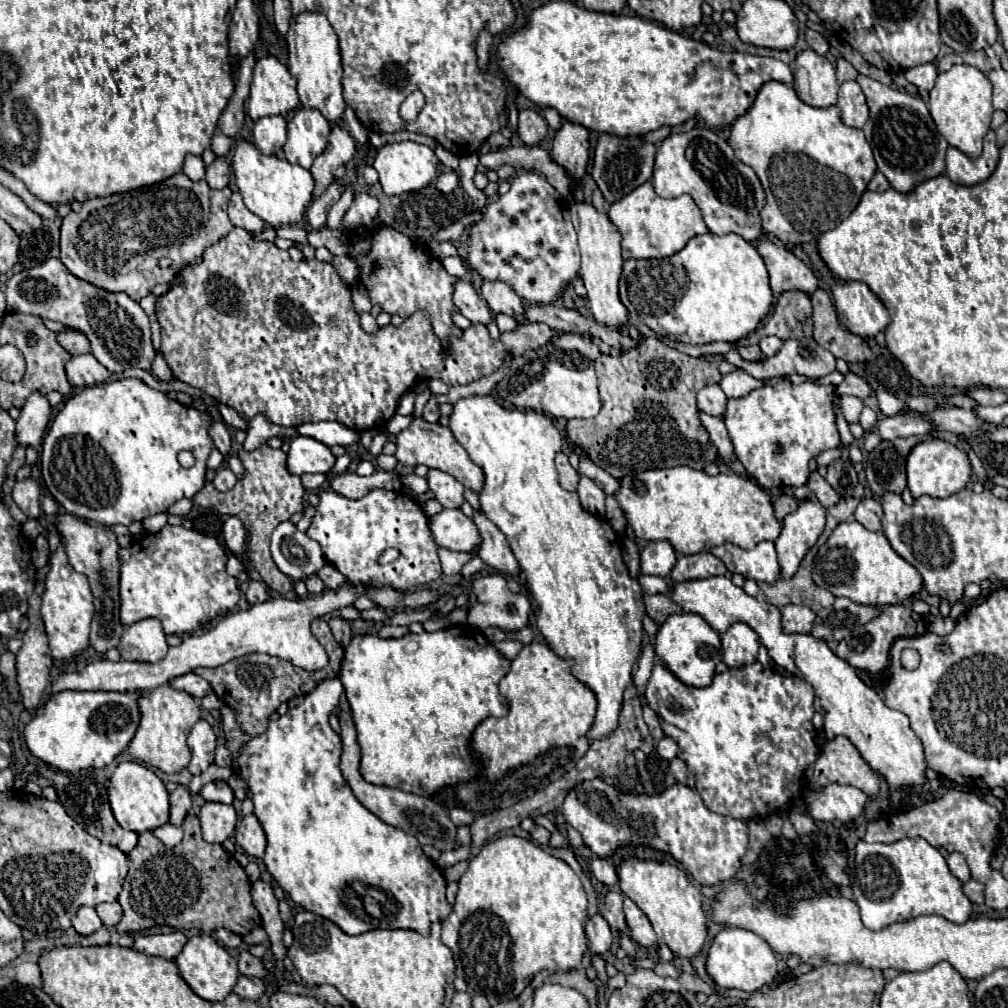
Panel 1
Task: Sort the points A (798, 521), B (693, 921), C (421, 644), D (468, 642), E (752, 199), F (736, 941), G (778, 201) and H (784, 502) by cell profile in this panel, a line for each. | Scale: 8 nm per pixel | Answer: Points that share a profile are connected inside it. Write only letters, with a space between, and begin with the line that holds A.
A
B
C D
E
F
G
H

